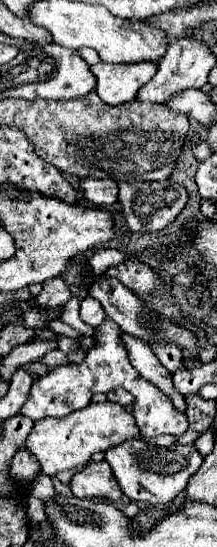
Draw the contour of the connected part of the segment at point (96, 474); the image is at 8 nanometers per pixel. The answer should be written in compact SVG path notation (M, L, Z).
M89 462L81 472L77 472L69 488L79 498L107 498L107 500L119 500L123 496L109 464L103 462Z

